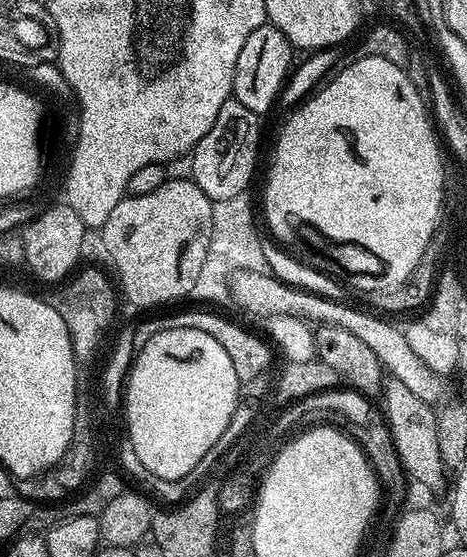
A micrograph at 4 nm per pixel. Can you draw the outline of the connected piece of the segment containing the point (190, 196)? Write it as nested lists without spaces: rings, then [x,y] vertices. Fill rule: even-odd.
[[[170,177],[162,185],[158,185],[154,193],[128,195],[120,199],[114,209],[110,209],[110,217],[106,217],[102,228],[104,251],[116,266],[124,291],[123,298],[131,306],[154,307],[189,296],[210,249],[212,204],[212,200],[206,197],[206,193],[202,193],[202,189],[198,189],[191,177]]]

